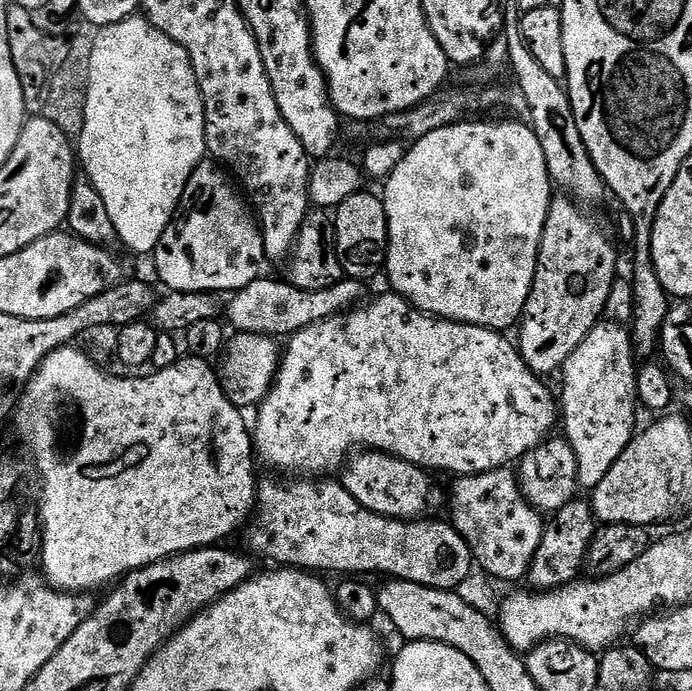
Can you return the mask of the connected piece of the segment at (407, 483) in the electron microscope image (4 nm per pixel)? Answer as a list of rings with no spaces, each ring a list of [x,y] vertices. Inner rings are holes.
[[[364,450],[361,453],[361,456],[353,455],[347,461],[348,469],[342,477],[346,491],[363,508],[379,516],[388,516],[391,520],[411,520],[419,517],[423,513],[420,511],[428,504],[428,480],[424,477],[427,476],[425,469],[411,464],[409,460],[389,456],[387,452]]]

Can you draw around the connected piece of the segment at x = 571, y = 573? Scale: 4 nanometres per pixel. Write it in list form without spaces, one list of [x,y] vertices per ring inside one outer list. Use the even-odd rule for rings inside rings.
[[[587,499],[572,500],[568,505],[556,508],[554,514],[556,517],[547,521],[544,537],[534,554],[526,577],[527,583],[532,583],[529,585],[536,590],[562,588],[566,584],[579,581],[586,568],[592,540],[598,531],[596,514]]]

